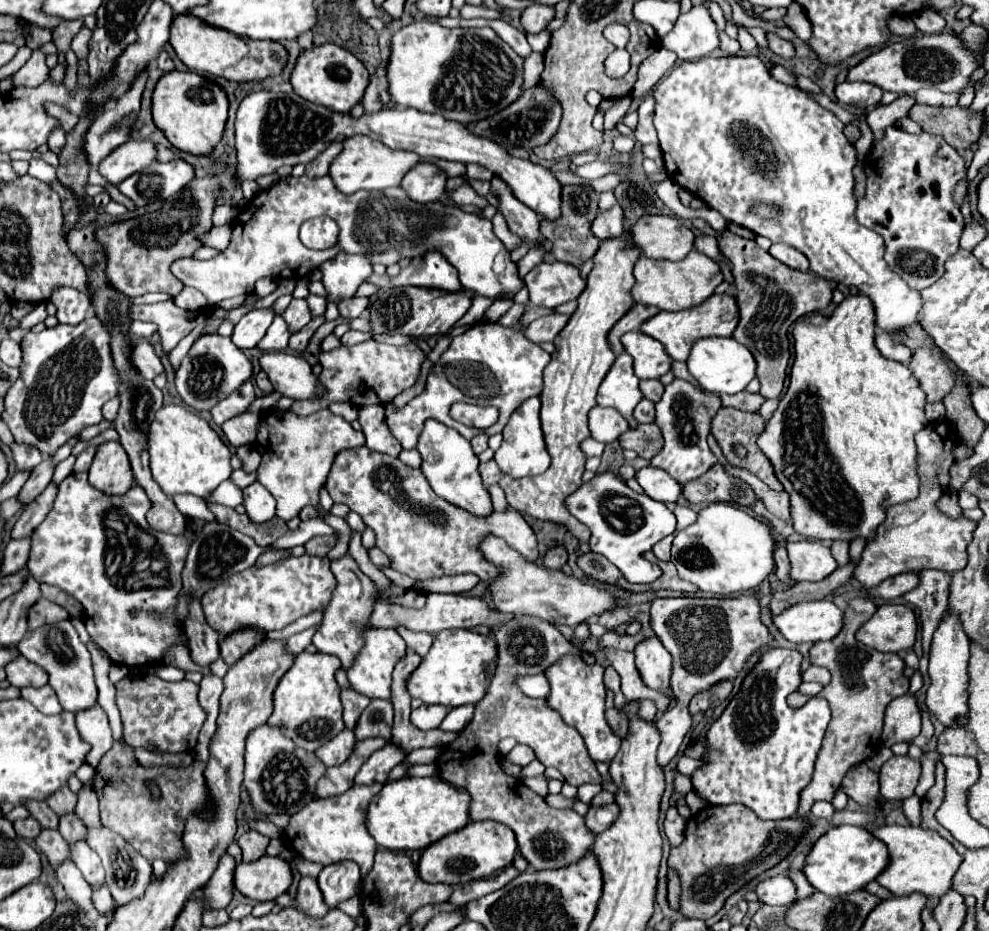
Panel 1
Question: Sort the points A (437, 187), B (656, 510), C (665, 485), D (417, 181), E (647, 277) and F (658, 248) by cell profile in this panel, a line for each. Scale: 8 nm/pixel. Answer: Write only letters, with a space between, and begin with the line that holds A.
A D
B
C
E
F

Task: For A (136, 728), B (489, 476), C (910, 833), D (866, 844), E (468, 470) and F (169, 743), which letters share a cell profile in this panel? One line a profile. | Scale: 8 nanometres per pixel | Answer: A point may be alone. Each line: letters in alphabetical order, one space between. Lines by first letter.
A F
B
C
D
E

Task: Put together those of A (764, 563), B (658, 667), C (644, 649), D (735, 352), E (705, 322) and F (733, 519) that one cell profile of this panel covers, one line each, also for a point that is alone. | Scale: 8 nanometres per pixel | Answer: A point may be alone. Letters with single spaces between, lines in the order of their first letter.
A F
B C
D
E

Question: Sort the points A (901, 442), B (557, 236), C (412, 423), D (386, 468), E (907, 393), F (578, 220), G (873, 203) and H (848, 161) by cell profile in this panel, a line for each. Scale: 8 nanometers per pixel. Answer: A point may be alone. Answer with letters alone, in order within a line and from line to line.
A E
B F
C
D
G
H

